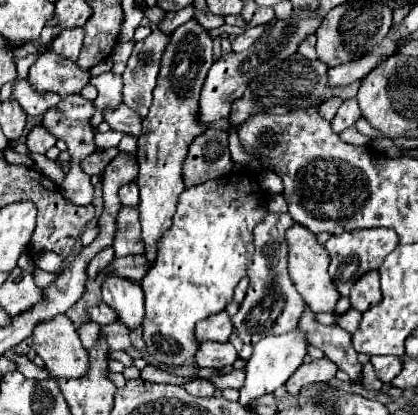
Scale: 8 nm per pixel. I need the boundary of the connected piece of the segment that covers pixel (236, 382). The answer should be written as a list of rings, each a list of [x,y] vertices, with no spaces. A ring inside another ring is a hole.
[[[232,370],[230,374],[224,374],[224,376],[212,376],[212,384],[216,388],[240,388],[240,384],[244,382],[246,378],[246,370]]]

